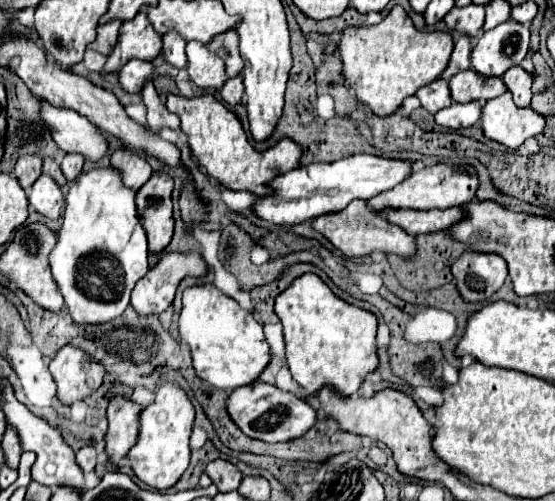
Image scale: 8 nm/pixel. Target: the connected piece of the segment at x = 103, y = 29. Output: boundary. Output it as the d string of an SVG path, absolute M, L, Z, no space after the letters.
M110 21L106 25L100 25L98 27L98 37L96 37L96 41L92 41L88 45L88 49L94 49L94 51L98 51L102 55L110 55L112 49L116 47L116 43L118 43L120 25L122 25L120 21Z

